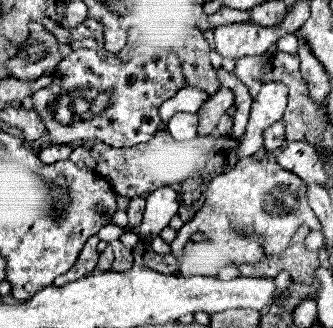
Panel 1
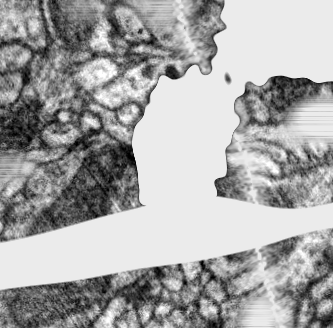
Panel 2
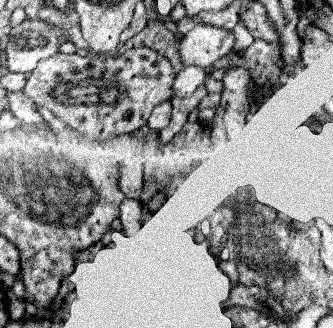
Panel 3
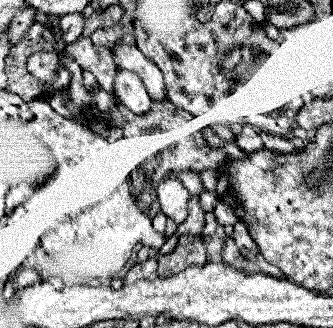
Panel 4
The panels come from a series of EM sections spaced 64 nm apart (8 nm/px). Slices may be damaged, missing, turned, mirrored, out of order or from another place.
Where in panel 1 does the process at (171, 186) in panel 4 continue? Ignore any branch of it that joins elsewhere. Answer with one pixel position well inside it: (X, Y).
(161, 205)

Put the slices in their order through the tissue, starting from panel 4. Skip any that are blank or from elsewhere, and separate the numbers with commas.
4, 1, 3, 2

